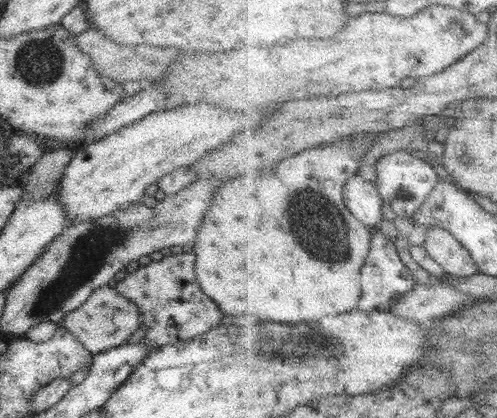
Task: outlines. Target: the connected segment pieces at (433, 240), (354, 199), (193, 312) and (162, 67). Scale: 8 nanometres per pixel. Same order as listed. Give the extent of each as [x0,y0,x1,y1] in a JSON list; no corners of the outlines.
[[425,227,481,277],[345,175,384,227],[115,251,228,348],[74,27,178,83]]

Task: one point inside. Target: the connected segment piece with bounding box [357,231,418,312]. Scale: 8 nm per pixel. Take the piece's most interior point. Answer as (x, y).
(386, 279)

